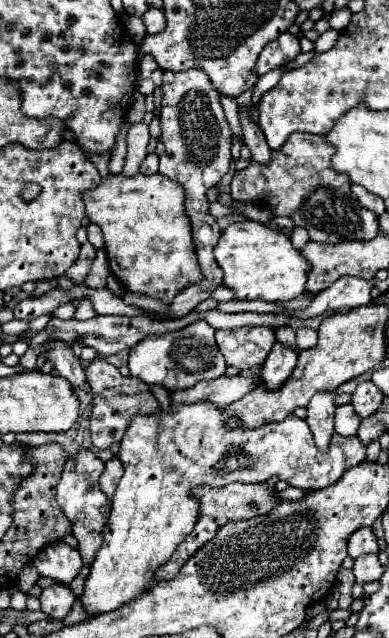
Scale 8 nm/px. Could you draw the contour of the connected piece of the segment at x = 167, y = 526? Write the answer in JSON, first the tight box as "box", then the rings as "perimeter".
{"box":[80,402,366,616],"perimeter":[[[196,402],[190,406],[172,404],[172,412],[162,412],[158,416],[136,416],[120,442],[118,458],[124,464],[124,476],[114,492],[112,512],[102,532],[104,540],[90,564],[90,574],[80,596],[80,602],[90,616],[112,612],[136,600],[150,588],[150,582],[156,578],[156,570],[172,558],[178,544],[188,536],[188,532],[192,532],[198,520],[198,500],[190,496],[194,486],[226,486],[230,482],[256,484],[276,476],[302,490],[320,490],[336,484],[348,468],[362,462],[366,458],[366,446],[360,444],[358,436],[340,436],[334,432],[328,450],[320,452],[306,420],[296,416],[288,416],[282,422],[272,422],[254,430],[228,430],[224,428],[224,412],[220,412],[220,408],[208,402]]]}

